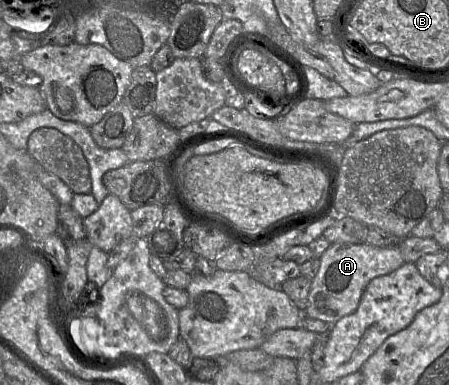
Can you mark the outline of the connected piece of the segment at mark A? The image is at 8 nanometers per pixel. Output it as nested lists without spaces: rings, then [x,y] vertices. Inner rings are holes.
[[[333,243],[322,254],[318,273],[312,280],[306,311],[309,318],[319,319],[327,324],[335,324],[342,317],[354,313],[360,303],[368,283],[379,276],[389,274],[405,263],[398,245],[376,247],[367,243]]]

